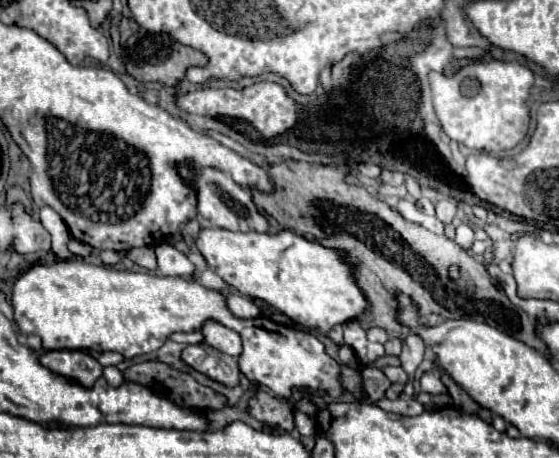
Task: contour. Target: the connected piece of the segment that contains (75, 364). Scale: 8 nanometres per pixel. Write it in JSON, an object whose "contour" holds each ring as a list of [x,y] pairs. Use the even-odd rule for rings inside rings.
{"contour":[[[52,350],[40,356],[40,362],[56,374],[80,380],[90,388],[102,376],[102,364],[82,350]]]}

